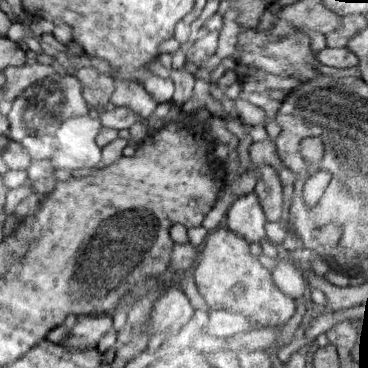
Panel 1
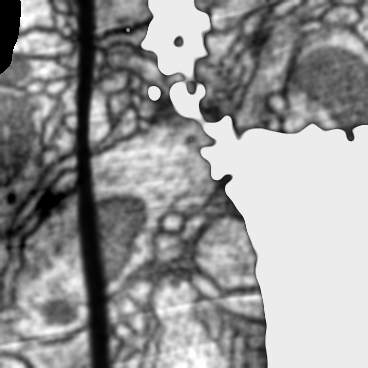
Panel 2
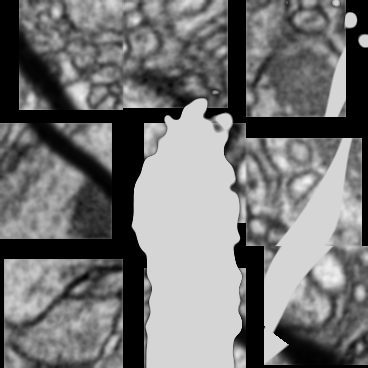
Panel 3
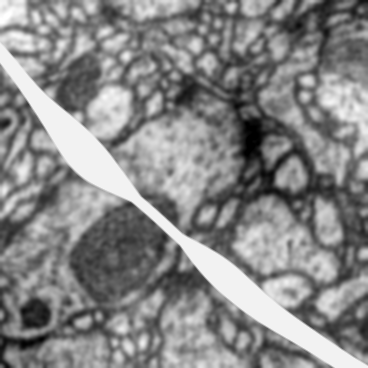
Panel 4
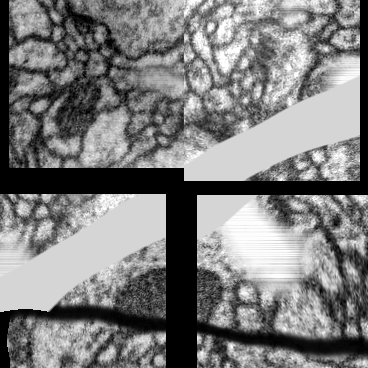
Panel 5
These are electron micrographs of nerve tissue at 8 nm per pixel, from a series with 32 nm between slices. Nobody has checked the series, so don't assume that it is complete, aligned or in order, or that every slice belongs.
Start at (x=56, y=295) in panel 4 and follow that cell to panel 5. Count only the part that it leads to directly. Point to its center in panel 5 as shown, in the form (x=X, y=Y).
(x=131, y=299)

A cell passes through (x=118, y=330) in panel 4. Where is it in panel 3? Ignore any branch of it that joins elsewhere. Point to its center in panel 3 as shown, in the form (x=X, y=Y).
(x=114, y=282)

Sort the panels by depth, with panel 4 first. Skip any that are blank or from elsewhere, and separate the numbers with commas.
4, 2, 5, 3, 1

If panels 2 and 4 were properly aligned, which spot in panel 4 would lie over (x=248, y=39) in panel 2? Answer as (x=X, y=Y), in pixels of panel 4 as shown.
(x=279, y=24)

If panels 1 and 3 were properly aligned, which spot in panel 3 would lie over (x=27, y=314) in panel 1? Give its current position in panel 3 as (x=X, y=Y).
(x=44, y=273)

